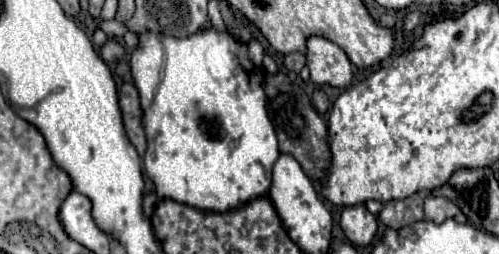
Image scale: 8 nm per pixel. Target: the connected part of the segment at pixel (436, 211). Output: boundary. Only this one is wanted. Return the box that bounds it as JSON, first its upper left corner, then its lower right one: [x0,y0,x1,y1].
[424,196,466,224]

